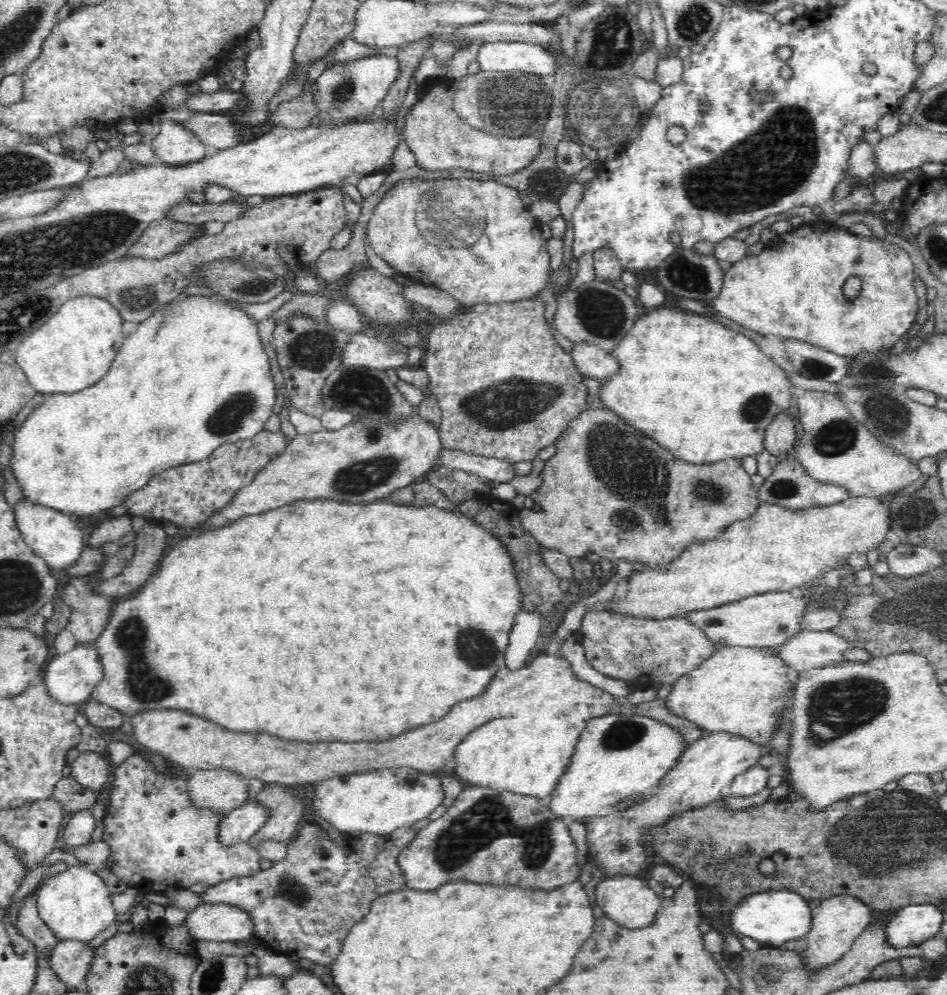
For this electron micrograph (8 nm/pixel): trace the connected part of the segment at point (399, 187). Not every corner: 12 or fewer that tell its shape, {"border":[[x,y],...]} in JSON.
{"border":[[406,177],[367,242],[460,304],[550,280],[542,224],[495,180]]}

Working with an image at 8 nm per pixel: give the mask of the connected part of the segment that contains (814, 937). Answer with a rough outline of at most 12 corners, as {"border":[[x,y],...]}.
{"border":[[855,896],[813,910],[801,951],[810,970],[840,960],[876,913]]}

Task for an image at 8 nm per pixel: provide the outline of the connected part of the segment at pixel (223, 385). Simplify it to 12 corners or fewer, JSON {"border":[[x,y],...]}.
{"border":[[182,294],[11,447],[26,500],[106,514],[264,430],[256,320]]}

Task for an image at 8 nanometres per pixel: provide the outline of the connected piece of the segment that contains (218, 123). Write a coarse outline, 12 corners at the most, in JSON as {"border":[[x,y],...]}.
{"border":[[196,113],[180,122],[206,149],[205,158],[238,142],[222,113]]}

